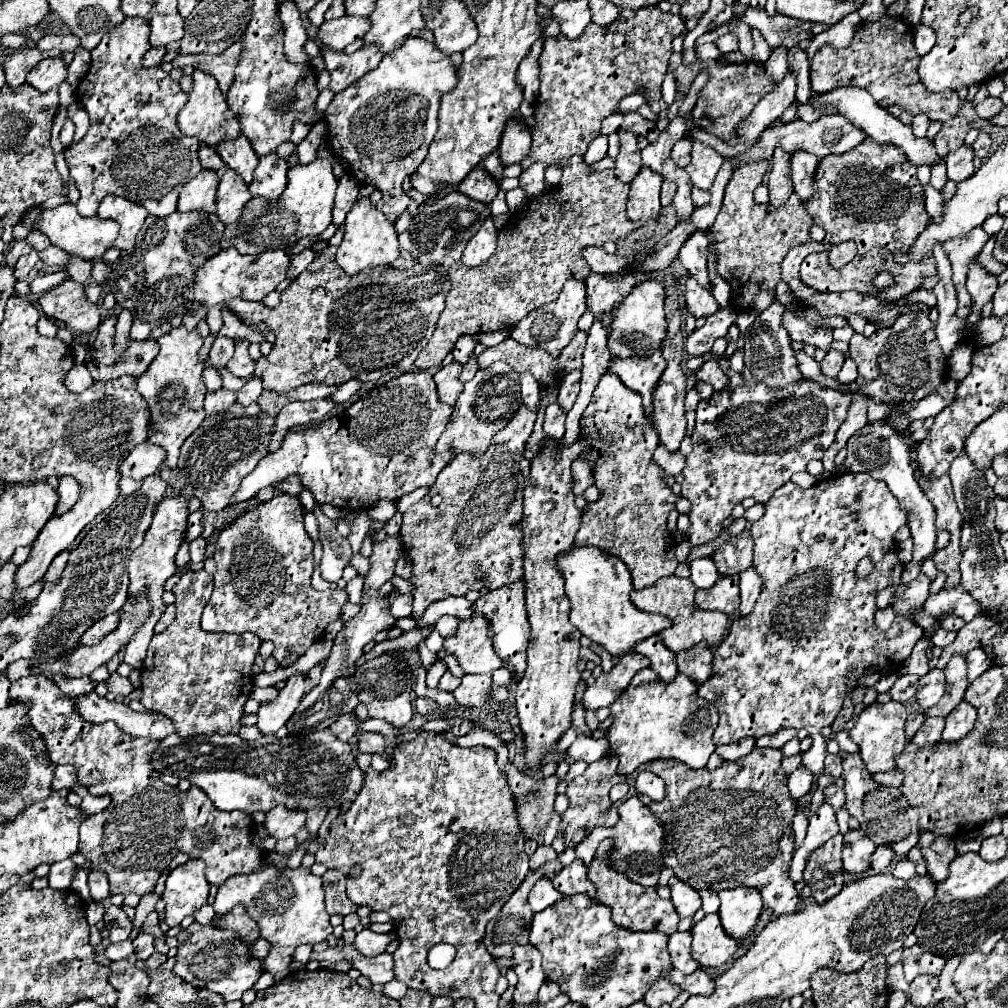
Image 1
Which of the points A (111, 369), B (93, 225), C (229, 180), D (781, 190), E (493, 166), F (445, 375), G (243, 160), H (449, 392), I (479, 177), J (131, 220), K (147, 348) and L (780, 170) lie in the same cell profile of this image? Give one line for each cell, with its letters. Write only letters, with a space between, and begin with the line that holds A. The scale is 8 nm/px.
A K
B
C
D L
E
F H
G
I
J

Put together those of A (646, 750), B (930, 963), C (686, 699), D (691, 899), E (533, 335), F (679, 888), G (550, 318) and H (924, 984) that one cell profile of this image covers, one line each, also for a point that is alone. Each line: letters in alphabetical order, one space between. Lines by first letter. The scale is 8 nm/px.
A C
B
D F
E G
H

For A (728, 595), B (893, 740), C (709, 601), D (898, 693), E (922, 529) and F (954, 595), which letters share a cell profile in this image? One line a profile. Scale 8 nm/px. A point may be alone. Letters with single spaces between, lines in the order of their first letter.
A C
B
D
E
F

